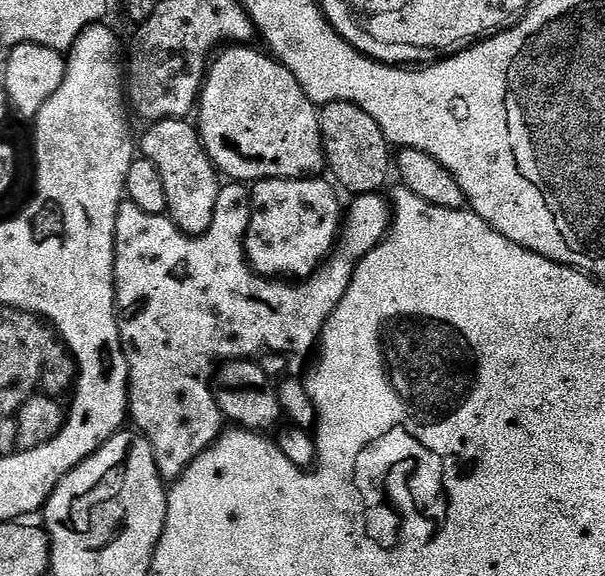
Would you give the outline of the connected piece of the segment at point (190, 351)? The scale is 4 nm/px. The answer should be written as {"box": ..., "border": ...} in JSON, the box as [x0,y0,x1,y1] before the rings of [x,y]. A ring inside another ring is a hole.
{"box":[114,182,392,482],"border":[[[226,182],[218,189],[219,205],[224,206],[224,212],[226,208],[226,245],[223,248],[221,242],[214,237],[215,233],[213,231],[204,232],[201,236],[190,236],[187,232],[182,231],[169,215],[163,214],[163,216],[158,216],[162,214],[155,214],[153,211],[139,208],[133,202],[123,203],[122,207],[118,209],[116,230],[114,231],[114,302],[118,318],[118,333],[122,336],[122,350],[126,353],[126,361],[130,367],[128,416],[132,424],[134,420],[135,425],[133,424],[133,427],[141,435],[145,436],[146,441],[152,446],[154,457],[156,458],[156,466],[158,467],[159,474],[162,475],[163,481],[173,482],[182,476],[188,465],[200,454],[207,452],[224,431],[224,417],[221,410],[218,409],[218,402],[214,399],[212,387],[212,377],[215,375],[216,365],[219,362],[254,358],[257,357],[257,352],[262,352],[265,348],[270,352],[312,351],[311,353],[313,353],[315,351],[316,345],[322,339],[322,328],[328,322],[328,318],[332,318],[336,306],[340,306],[358,261],[363,260],[377,244],[381,244],[386,239],[386,233],[390,231],[392,223],[390,204],[382,197],[382,194],[358,194],[351,200],[354,201],[348,204],[348,211],[345,213],[344,223],[340,229],[340,235],[334,251],[326,257],[317,272],[313,272],[312,275],[306,277],[301,282],[294,283],[283,282],[278,278],[259,276],[247,261],[244,241],[246,239],[246,231],[250,225],[250,193],[245,183]],[[210,288],[222,288],[222,296],[216,297],[215,300],[210,300]]]}

